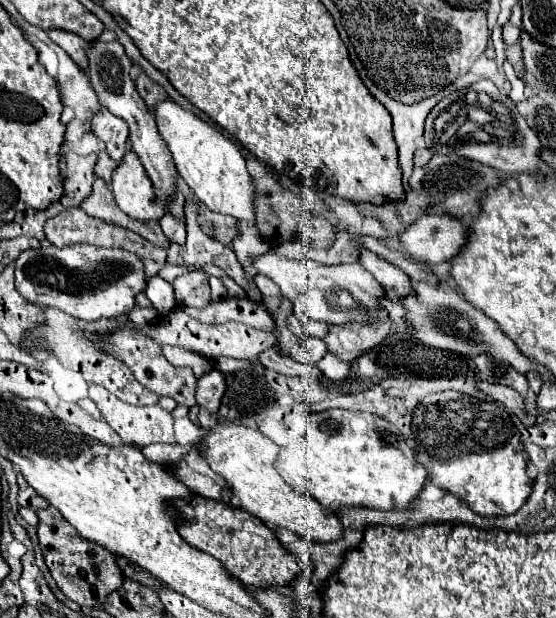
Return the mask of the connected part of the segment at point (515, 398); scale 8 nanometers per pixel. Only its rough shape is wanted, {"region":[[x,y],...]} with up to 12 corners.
{"region":[[477,383],[511,413],[523,425],[533,425],[535,415],[527,413],[525,399],[517,391],[503,385]]}

